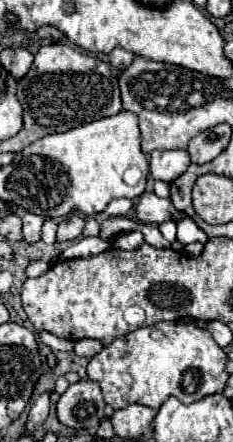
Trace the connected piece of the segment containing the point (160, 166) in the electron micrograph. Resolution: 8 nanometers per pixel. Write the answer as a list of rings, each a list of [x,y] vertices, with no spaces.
[[[156,150],[150,154],[150,174],[154,180],[172,182],[190,166],[186,150]]]

